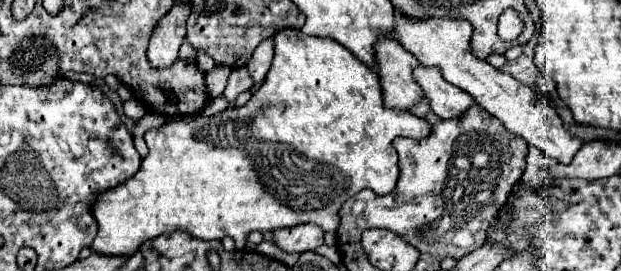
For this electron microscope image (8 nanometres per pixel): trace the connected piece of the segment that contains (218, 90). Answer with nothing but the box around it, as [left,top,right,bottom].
[206,65,232,99]

